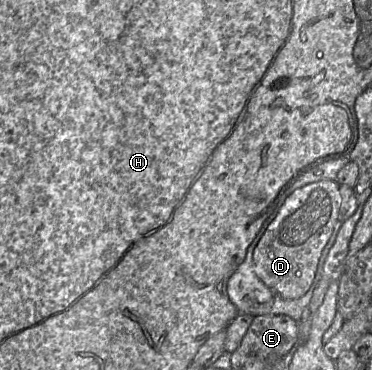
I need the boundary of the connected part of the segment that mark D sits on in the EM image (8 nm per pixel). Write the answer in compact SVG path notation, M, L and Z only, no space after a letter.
M324 179L296 188L286 196L254 251L258 278L284 299L298 299L311 287L322 251L339 220L340 185Z

